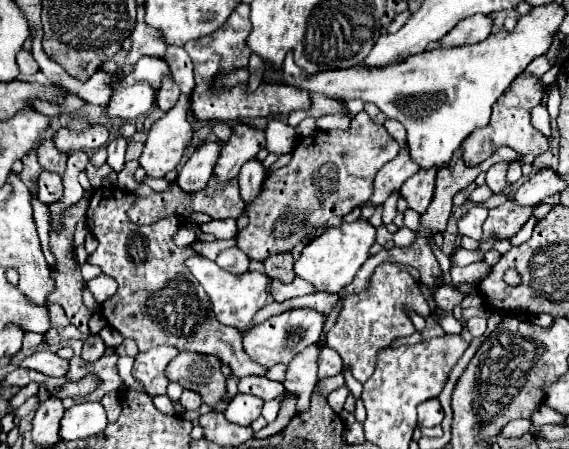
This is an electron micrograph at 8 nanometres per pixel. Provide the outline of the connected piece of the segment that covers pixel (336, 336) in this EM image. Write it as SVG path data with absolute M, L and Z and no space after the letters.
M384 262L376 268L376 272L372 274L372 284L362 294L344 296L338 320L326 334L326 344L342 356L344 366L352 368L356 380L366 382L376 368L378 352L388 348L394 338L410 336L414 332L406 308L424 318L430 314L430 306L414 278L406 270L400 270L398 266Z

